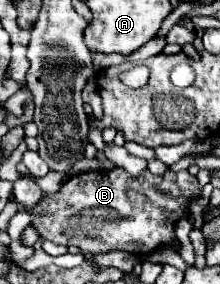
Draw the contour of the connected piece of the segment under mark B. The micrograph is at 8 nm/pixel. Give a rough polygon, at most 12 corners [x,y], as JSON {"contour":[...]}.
{"contour":[[189,171],[79,173],[29,213],[83,253],[175,245]]}

